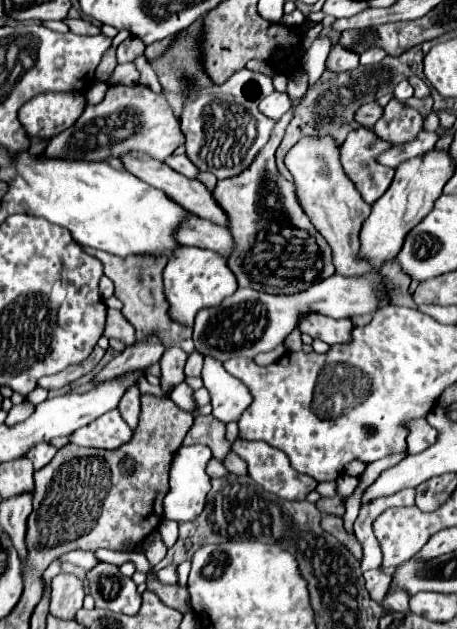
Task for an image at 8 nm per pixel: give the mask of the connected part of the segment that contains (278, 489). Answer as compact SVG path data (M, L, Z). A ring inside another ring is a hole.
M237 438L237 440L233 442L233 452L243 456L243 460L249 464L249 476L251 476L257 484L261 484L267 492L273 492L273 494L277 494L277 496L281 496L281 498L285 498L285 500L305 500L305 496L307 496L311 490L317 488L317 480L313 480L311 476L299 474L299 472L289 464L287 456L285 456L281 450L277 450L277 448L273 448L273 446L265 444L265 442L249 442L249 440Z

